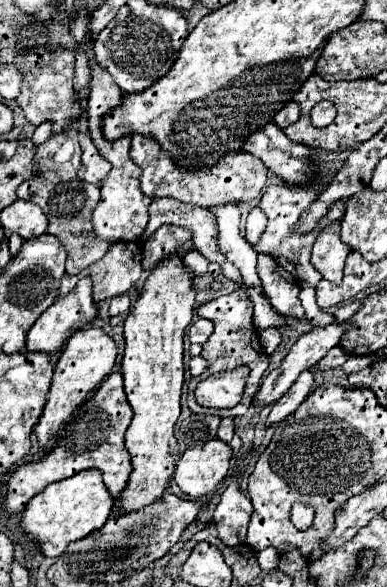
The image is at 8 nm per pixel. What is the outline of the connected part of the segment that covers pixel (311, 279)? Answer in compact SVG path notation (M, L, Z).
M318 160L316 166L314 166L314 172L316 172L314 184L310 184L310 186L306 186L306 188L294 188L294 186L286 186L286 184L270 186L270 188L266 188L266 192L264 192L264 196L262 196L260 204L258 204L260 210L262 210L262 212L266 214L266 218L268 218L268 226L266 226L266 230L264 230L260 242L256 244L254 250L256 250L258 254L270 254L282 268L286 268L286 270L298 280L300 286L302 286L302 284L316 286L316 284L322 280L320 272L316 272L316 268L312 268L312 264L310 264L310 248L312 248L312 244L314 244L314 236L316 236L316 232L320 232L326 224L342 218L342 216L344 216L344 210L346 210L344 200L342 200L342 202L334 202L332 208L330 208L330 212L322 218L322 224L318 224L318 228L314 228L312 234L296 236L294 232L290 232L290 228L294 226L294 220L298 220L298 216L318 198L318 194L320 194L320 192L318 192L318 188L320 188L318 182L320 182L320 178L326 176L326 172L330 170L330 166L332 166L330 162Z

